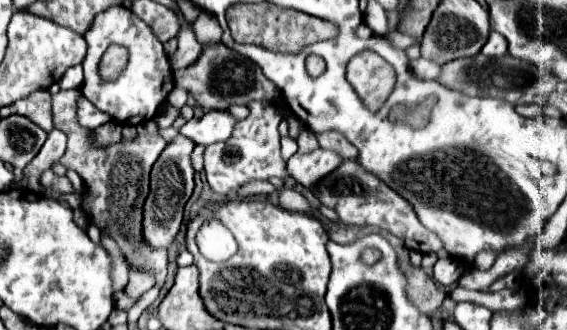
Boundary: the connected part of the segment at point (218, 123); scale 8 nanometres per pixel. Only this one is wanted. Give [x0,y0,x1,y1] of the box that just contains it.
[180,112,236,146]

